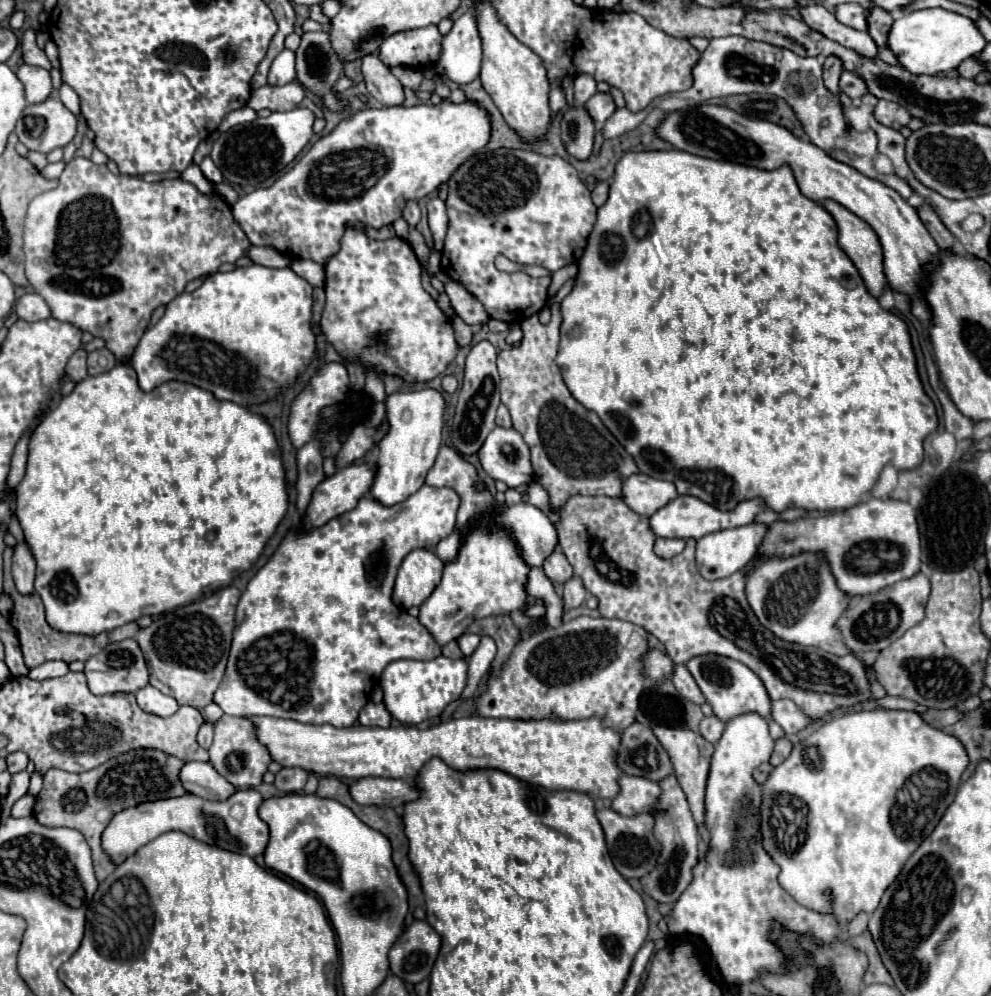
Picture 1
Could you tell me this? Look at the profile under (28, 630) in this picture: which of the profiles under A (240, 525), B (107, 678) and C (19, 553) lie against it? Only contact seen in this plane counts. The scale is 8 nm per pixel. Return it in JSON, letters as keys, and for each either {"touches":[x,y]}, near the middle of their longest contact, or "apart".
{"A":{"touches":[74,632]},"B":{"touches":[107,645]},"C":{"touches":[13,577]}}

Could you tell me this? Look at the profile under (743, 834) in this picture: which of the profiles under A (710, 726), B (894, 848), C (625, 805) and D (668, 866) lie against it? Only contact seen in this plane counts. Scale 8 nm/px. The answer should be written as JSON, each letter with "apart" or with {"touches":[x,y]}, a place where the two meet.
{"A":{"touches":[721,733]},"B":{"touches":[779,870]},"C":"apart","D":{"touches":[689,883]}}

